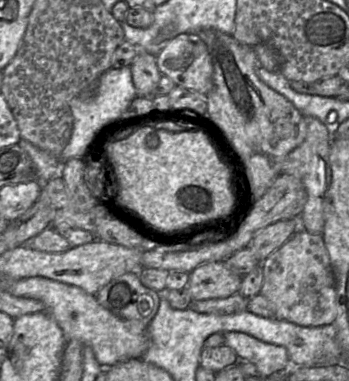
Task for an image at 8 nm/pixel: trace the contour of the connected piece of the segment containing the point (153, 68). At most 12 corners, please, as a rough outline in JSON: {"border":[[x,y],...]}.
{"border":[[139,51],[130,67],[137,95],[151,96],[162,76],[156,55]]}

